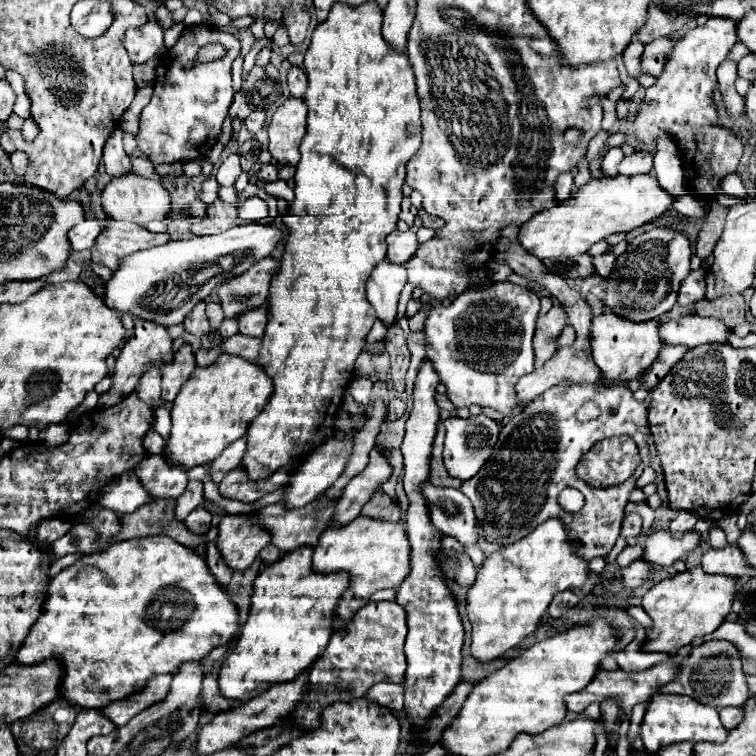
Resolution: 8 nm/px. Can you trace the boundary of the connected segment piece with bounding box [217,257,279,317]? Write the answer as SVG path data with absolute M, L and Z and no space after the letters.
M273 257L261 259L249 271L221 283L217 295L223 305L225 317L237 317L245 309L259 307L269 299L269 285L273 275L279 271L279 261Z

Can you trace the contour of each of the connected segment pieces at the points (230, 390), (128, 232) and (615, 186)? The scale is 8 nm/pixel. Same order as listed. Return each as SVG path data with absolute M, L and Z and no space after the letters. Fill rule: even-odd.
M223 353L215 363L197 367L173 401L173 427L169 441L165 443L167 459L171 459L171 463L179 463L185 469L211 463L229 443L247 433L249 423L263 411L271 395L271 377L263 371L263 367L243 357Z
M113 221L107 231L103 231L103 235L99 235L99 239L95 241L95 247L91 249L91 261L115 271L121 261L135 251L165 245L169 243L169 239L169 233L151 233L137 223Z
M617 175L617 177L601 177L601 179L591 179L587 185L583 185L581 189L577 189L575 199L567 199L561 205L553 207L551 211L541 211L539 215L535 215L535 219L531 219L531 223L525 223L521 227L519 233L519 241L521 245L533 253L539 259L549 259L549 257L575 257L581 253L587 253L589 247L613 233L629 233L645 223L651 223L653 219L661 217L663 213L669 211L669 207L673 205L675 197L671 193L667 193L657 177L653 175Z

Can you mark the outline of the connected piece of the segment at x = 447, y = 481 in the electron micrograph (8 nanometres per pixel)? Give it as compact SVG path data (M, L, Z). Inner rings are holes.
M439 423L439 431L433 443L433 455L431 455L431 483L435 487L453 487L453 489L461 489L463 481L455 479L447 473L445 465L443 465L443 439L445 439L445 431L443 431L443 423Z

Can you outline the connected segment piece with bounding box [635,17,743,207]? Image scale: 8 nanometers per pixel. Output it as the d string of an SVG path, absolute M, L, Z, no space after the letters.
M711 17L703 27L695 27L691 31L687 31L685 37L681 41L677 41L675 51L667 57L667 67L665 67L663 75L657 77L657 83L647 89L647 93L643 97L643 105L635 117L635 137L639 141L655 143L659 129L663 129L669 137L675 139L675 143L681 149L683 159L687 161L685 163L687 189L693 195L699 195L705 201L719 201L721 205L727 205L727 207L738 204L740 199L723 195L721 179L727 173L733 173L737 169L737 163L739 163L741 153L743 153L743 145L733 133L715 131L721 127L721 123L717 119L717 111L715 111L715 103L713 103L713 91L717 87L715 69L723 63L723 59L727 57L727 53L733 49L735 43L737 43L737 21L729 19L729 17Z

